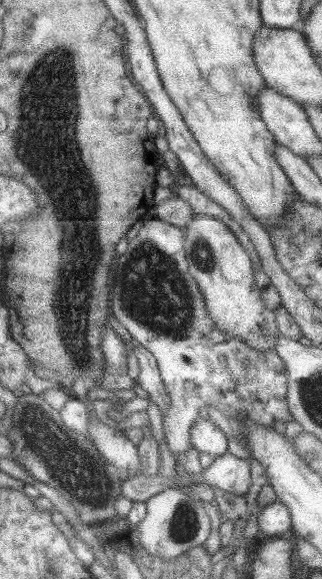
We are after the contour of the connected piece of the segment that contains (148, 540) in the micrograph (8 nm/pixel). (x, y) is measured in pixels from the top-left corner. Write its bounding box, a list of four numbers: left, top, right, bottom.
[138,487,213,561]

